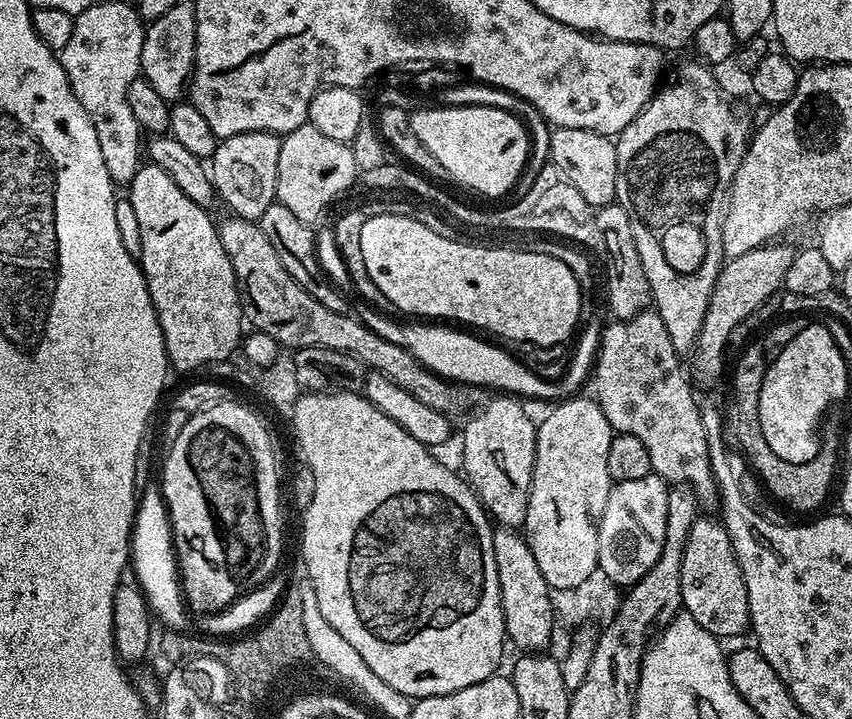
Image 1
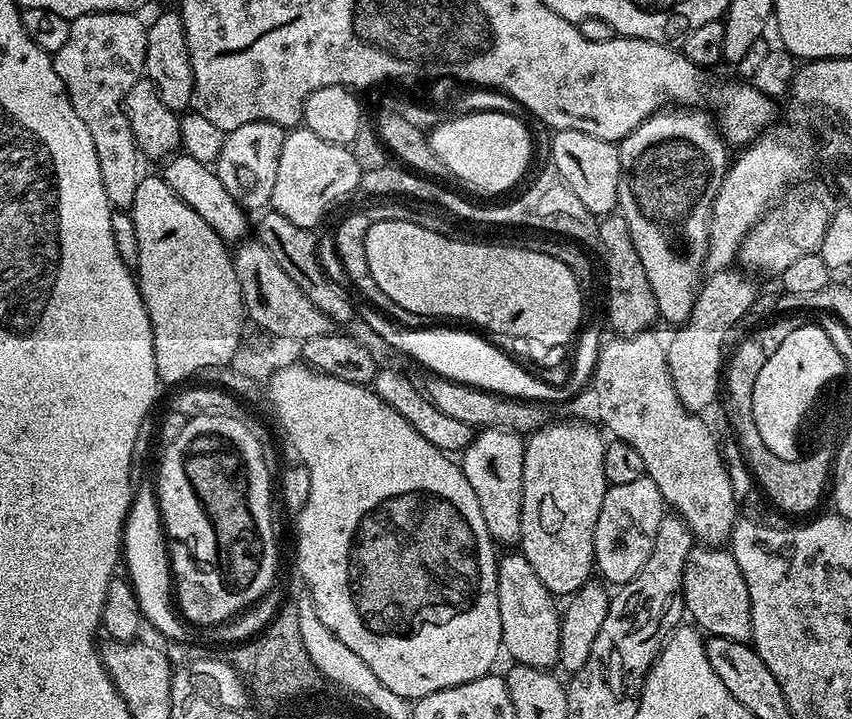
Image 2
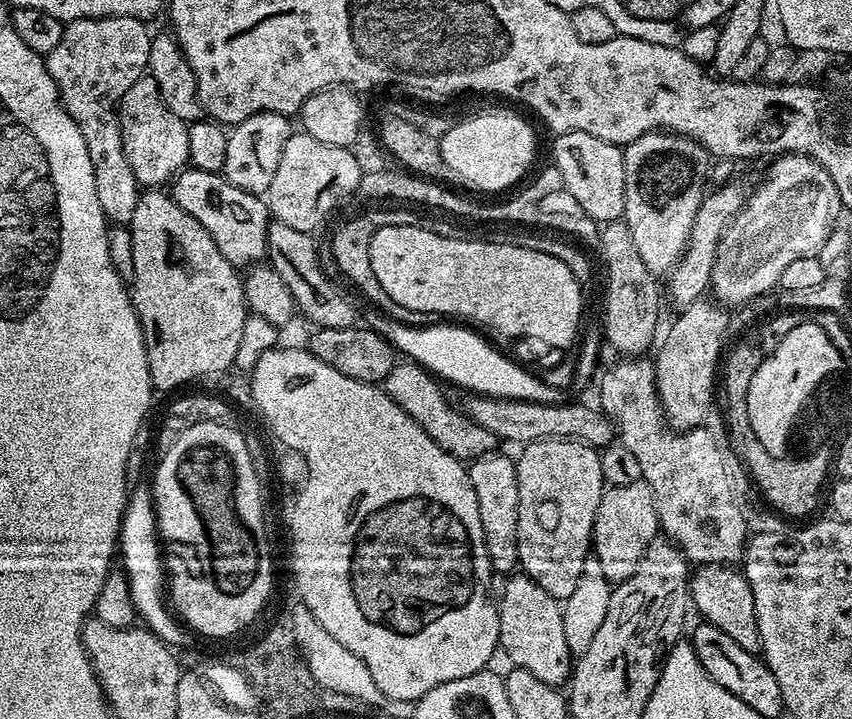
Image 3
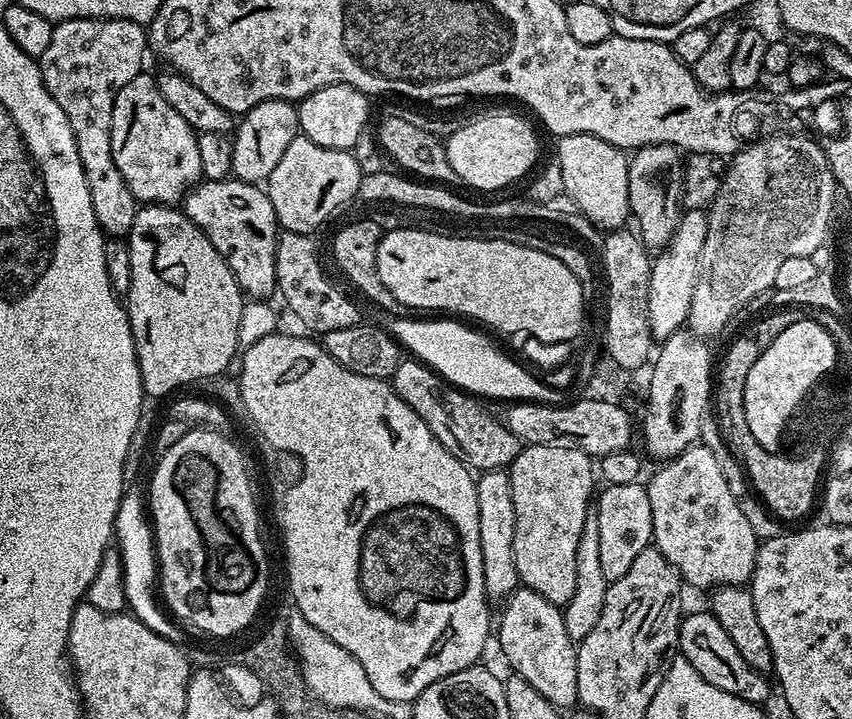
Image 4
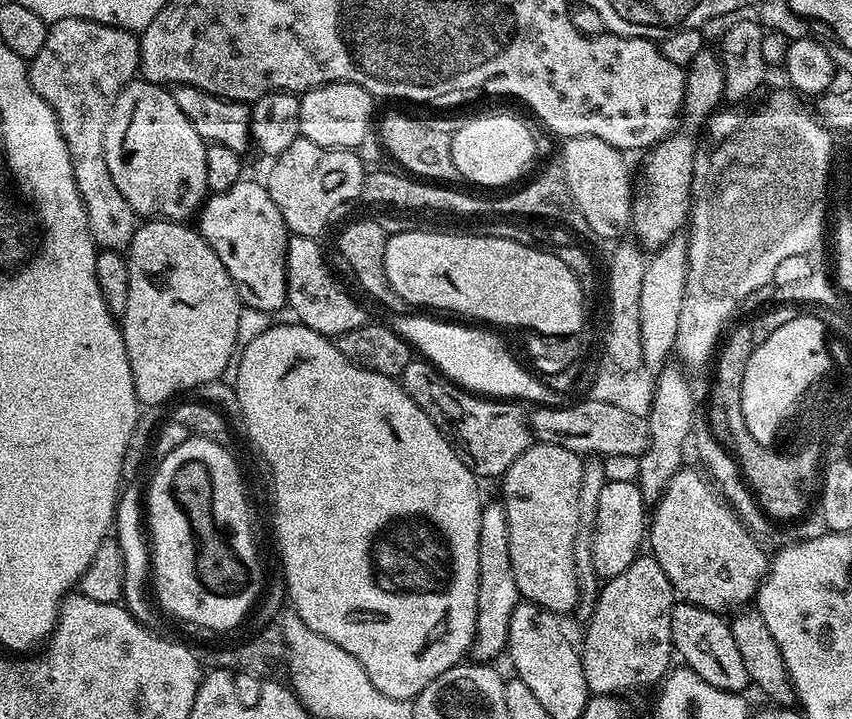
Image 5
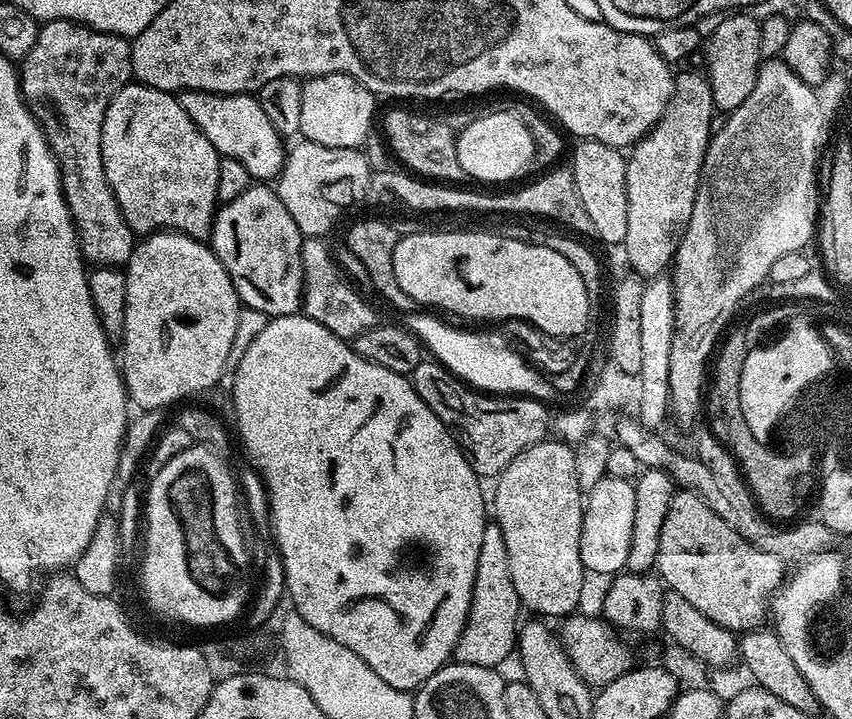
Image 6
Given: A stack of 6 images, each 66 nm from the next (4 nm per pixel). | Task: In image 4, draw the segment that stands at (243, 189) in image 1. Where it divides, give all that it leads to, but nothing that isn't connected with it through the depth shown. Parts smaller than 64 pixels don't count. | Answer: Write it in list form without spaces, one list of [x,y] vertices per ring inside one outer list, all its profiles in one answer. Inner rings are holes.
[[[267,100],[258,102],[249,112],[243,113],[244,120],[235,125],[232,145],[234,146],[234,162],[232,176],[237,180],[245,180],[247,184],[259,185],[267,181],[268,175],[278,166],[286,146],[301,135],[300,110],[290,100]]]

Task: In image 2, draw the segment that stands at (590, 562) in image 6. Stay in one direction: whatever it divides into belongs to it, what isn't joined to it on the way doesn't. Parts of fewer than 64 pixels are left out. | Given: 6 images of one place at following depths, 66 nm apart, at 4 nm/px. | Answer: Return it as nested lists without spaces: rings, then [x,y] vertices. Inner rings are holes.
[[[649,476],[638,478],[635,482],[625,482],[622,486],[611,486],[602,498],[602,510],[598,510],[598,526],[594,526],[594,565],[612,586],[630,582],[652,553],[652,543],[658,534],[658,522],[666,514],[666,505],[658,486]]]

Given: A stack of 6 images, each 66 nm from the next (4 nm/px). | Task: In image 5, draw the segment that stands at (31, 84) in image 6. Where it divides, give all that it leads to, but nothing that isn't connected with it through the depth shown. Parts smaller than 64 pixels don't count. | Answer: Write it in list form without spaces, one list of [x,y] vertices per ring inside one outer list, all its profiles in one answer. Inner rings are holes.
[[[62,18],[48,24],[46,42],[42,42],[42,50],[28,64],[28,77],[32,89],[54,110],[58,126],[62,130],[62,138],[70,150],[70,162],[74,166],[74,182],[78,186],[78,194],[84,203],[86,218],[90,226],[92,241],[97,249],[109,248],[115,252],[124,252],[130,246],[138,227],[138,217],[130,210],[130,202],[122,198],[122,190],[114,186],[114,178],[110,178],[110,169],[106,166],[106,122],[110,118],[110,110],[118,98],[118,94],[129,82],[137,79],[140,72],[140,41],[137,33],[128,32],[125,28],[106,26],[102,22],[94,22],[86,18]]]

